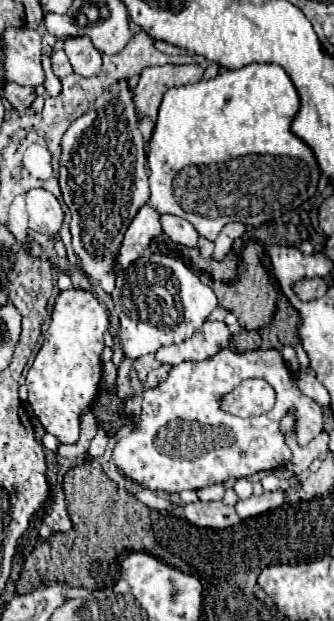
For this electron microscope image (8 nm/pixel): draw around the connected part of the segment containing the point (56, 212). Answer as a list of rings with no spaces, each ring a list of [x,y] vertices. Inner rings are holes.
[[[29,189],[25,193],[25,201],[29,211],[29,229],[55,235],[63,223],[61,203],[45,189]]]

